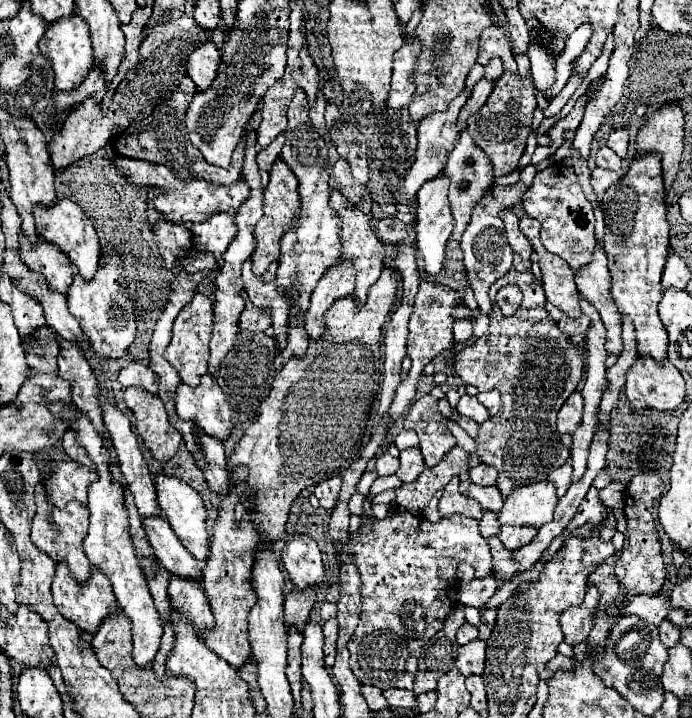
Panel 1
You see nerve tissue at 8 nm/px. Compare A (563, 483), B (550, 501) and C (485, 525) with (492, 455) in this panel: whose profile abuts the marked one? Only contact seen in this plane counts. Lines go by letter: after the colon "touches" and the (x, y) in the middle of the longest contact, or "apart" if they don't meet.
A: touches (556, 468)
B: touches (523, 484)
C: apart

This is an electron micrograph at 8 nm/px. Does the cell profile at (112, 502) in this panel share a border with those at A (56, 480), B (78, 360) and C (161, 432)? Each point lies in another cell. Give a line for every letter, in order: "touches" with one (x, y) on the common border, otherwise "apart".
A: touches (92, 483)
B: touches (92, 425)
C: apart

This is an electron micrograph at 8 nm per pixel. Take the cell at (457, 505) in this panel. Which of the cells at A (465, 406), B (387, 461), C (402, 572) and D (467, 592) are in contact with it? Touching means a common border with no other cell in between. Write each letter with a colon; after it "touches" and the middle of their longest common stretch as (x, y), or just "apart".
A: apart
B: apart
C: touches (461, 514)
D: apart

